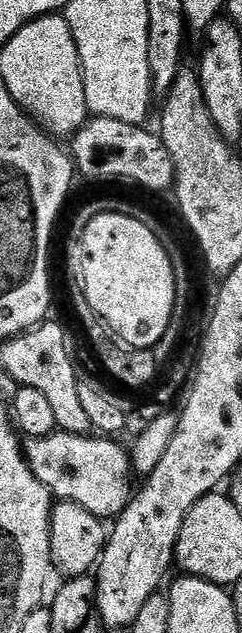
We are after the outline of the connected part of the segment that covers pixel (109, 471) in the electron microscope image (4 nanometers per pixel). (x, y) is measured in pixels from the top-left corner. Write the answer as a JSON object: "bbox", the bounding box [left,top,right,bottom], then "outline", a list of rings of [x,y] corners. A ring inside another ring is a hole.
{"bbox":[23,432,135,520],"outline":[[[54,432],[46,438],[25,438],[23,449],[31,472],[53,493],[54,499],[74,502],[102,520],[116,519],[127,508],[135,490],[131,454],[109,436],[63,434]]]}

